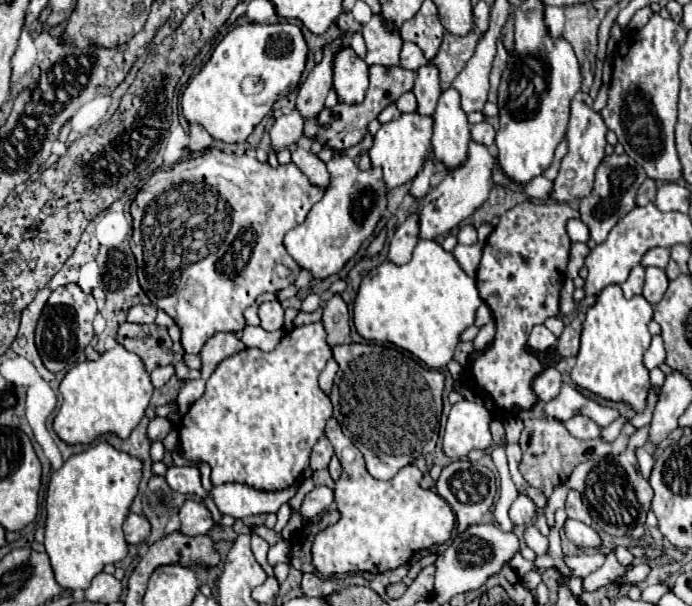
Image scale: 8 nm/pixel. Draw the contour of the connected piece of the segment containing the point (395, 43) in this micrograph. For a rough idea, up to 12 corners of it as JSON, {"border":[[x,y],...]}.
{"border":[[380,16],[362,26],[366,64],[398,66],[400,34],[384,32]]}

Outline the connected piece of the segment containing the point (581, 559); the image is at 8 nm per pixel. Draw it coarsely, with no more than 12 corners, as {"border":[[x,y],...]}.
{"border":[[604,554],[564,556],[570,576],[584,578],[604,564]]}

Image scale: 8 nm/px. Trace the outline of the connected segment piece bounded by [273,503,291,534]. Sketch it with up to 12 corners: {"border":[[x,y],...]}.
{"border":[[288,503],[282,505],[276,515],[273,530],[280,534],[291,516]]}

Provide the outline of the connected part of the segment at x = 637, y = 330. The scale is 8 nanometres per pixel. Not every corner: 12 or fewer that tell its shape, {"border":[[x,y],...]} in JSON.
{"border":[[606,286],[570,378],[642,412],[652,306]]}

